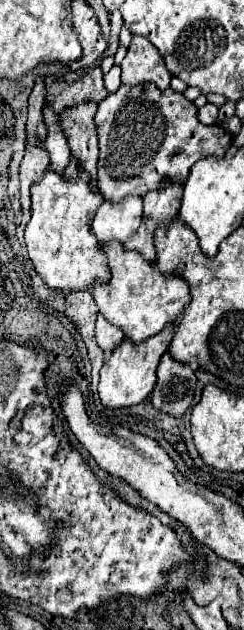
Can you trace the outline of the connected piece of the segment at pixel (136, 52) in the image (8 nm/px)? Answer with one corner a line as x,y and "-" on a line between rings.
133,36
131,46
127,48
127,54
121,62
121,68
121,82
127,86
153,82
161,90
169,88
171,74
167,72
167,66
157,48
143,36

